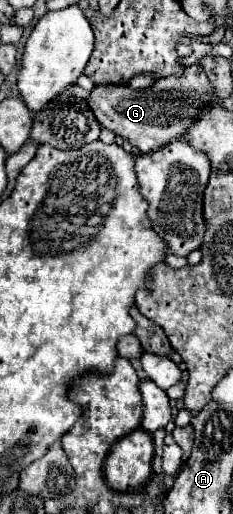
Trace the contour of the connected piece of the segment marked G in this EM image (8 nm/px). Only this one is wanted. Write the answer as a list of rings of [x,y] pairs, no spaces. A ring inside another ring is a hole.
[[[194,63],[184,71],[182,77],[156,79],[150,89],[134,91],[128,85],[104,85],[94,87],[84,101],[92,109],[102,129],[110,129],[130,145],[138,147],[142,153],[150,153],[170,141],[180,139],[186,133],[186,127],[192,125],[198,109],[202,109],[204,103],[214,101],[214,91],[210,89],[202,65]]]

